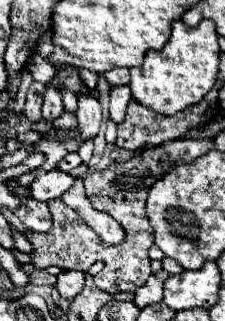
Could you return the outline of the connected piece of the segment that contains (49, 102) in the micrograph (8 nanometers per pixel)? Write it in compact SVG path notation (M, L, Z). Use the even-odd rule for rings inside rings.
M47 86L45 92L45 102L43 102L43 120L57 120L63 114L63 98L61 92L55 90L53 86Z

